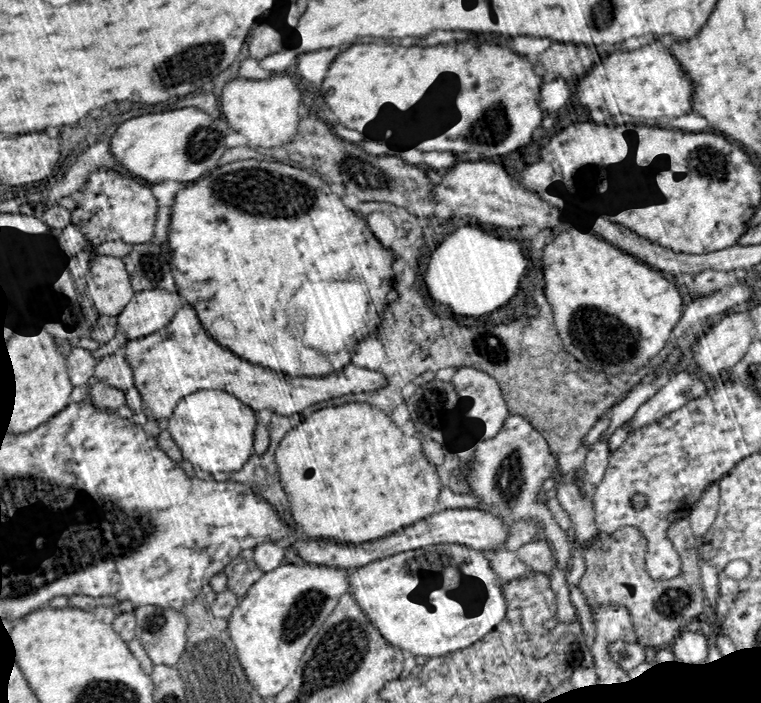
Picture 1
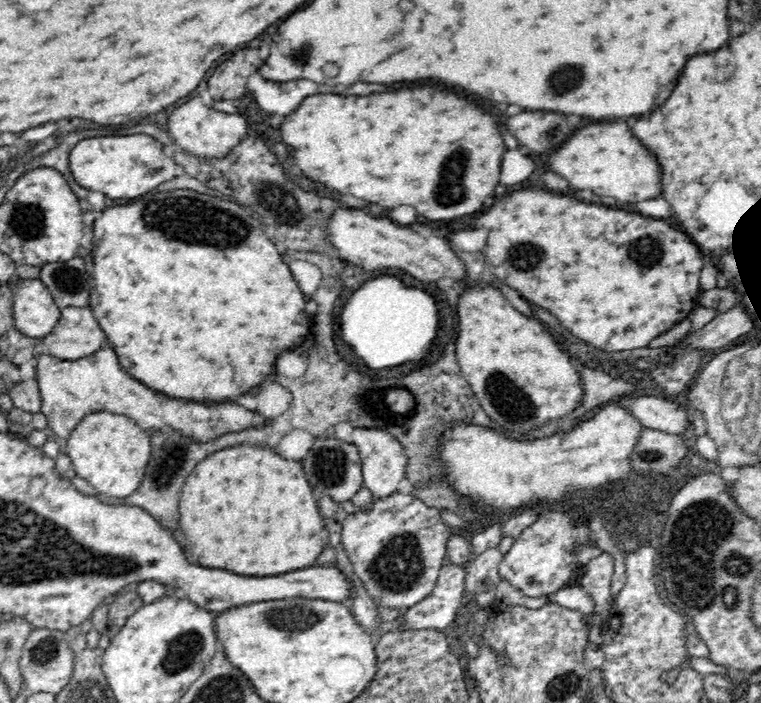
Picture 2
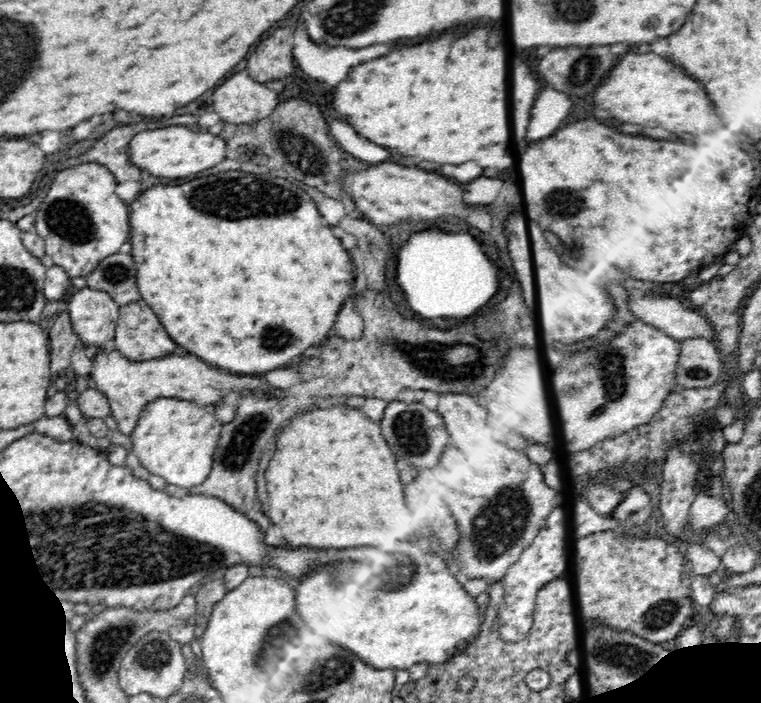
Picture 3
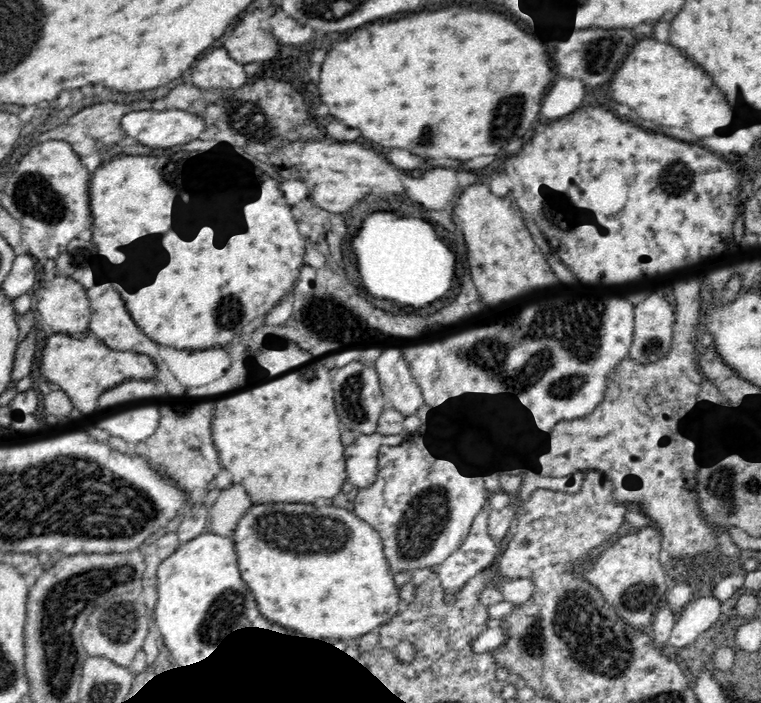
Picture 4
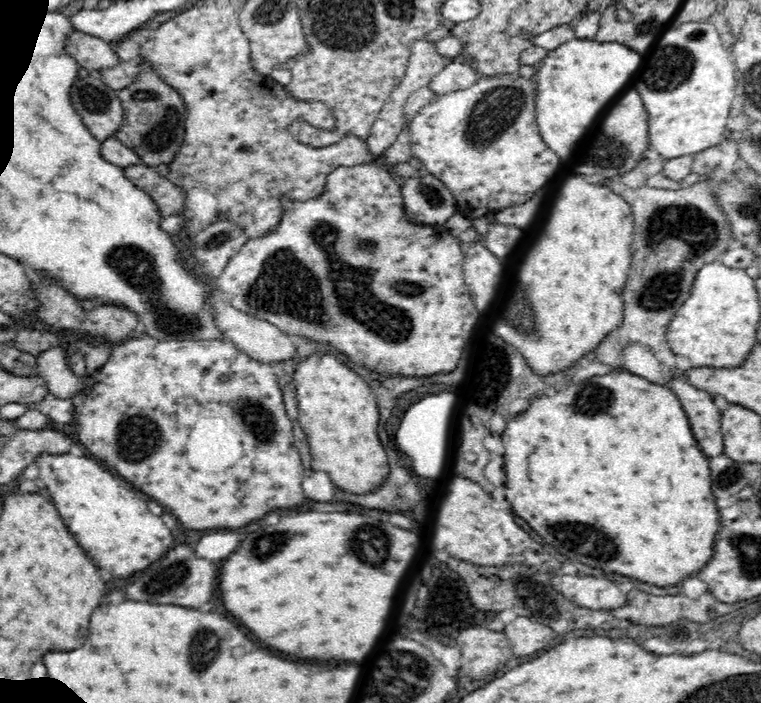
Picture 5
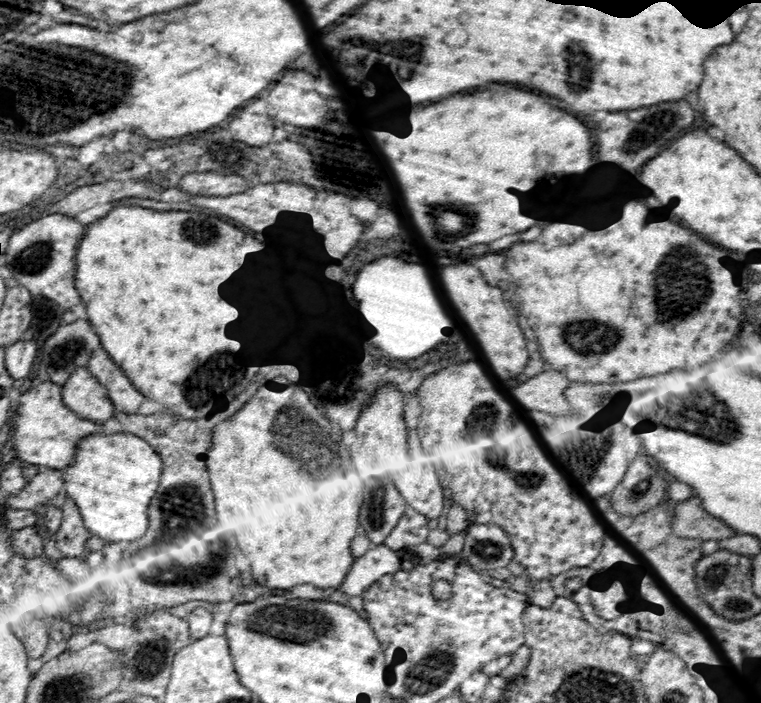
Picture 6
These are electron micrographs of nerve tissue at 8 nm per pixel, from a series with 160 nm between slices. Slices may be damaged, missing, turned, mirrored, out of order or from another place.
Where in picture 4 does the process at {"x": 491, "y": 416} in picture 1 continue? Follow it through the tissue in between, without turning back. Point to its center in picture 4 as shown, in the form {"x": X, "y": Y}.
{"x": 401, "y": 392}

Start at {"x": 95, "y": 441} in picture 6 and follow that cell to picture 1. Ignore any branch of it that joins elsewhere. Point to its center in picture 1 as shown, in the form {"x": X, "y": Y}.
{"x": 213, "y": 430}

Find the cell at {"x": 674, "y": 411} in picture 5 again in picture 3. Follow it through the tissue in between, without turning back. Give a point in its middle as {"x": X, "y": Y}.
{"x": 245, "y": 273}

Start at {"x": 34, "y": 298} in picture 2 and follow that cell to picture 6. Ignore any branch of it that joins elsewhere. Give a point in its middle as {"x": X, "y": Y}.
{"x": 86, "y": 396}

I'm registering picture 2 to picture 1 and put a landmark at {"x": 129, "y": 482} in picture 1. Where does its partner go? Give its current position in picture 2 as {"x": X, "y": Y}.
{"x": 35, "y": 502}

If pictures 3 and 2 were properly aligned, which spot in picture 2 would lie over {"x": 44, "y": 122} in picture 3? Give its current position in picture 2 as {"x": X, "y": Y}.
{"x": 1, "y": 114}

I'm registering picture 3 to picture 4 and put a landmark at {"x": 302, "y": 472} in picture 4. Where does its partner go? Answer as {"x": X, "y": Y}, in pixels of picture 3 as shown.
{"x": 342, "y": 511}

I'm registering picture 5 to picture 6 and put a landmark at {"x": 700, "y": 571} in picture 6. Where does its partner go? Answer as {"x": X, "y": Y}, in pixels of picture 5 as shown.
{"x": 188, "y": 145}

